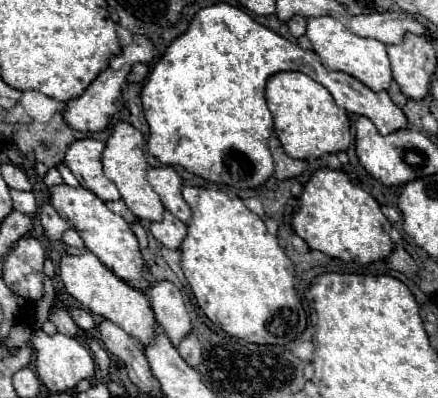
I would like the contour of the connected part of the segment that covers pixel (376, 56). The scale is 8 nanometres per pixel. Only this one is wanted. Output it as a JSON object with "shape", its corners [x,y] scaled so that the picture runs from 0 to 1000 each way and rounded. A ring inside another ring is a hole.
{"shape":[[[705,43],[696,88],[705,93],[715,128],[733,143],[733,158],[747,173],[788,178],[788,183],[806,188],[811,198],[820,198],[824,209],[833,209],[852,229],[879,229],[888,219],[888,209],[897,204],[888,143],[884,143],[879,113],[870,103],[806,88],[765,43]]]}

